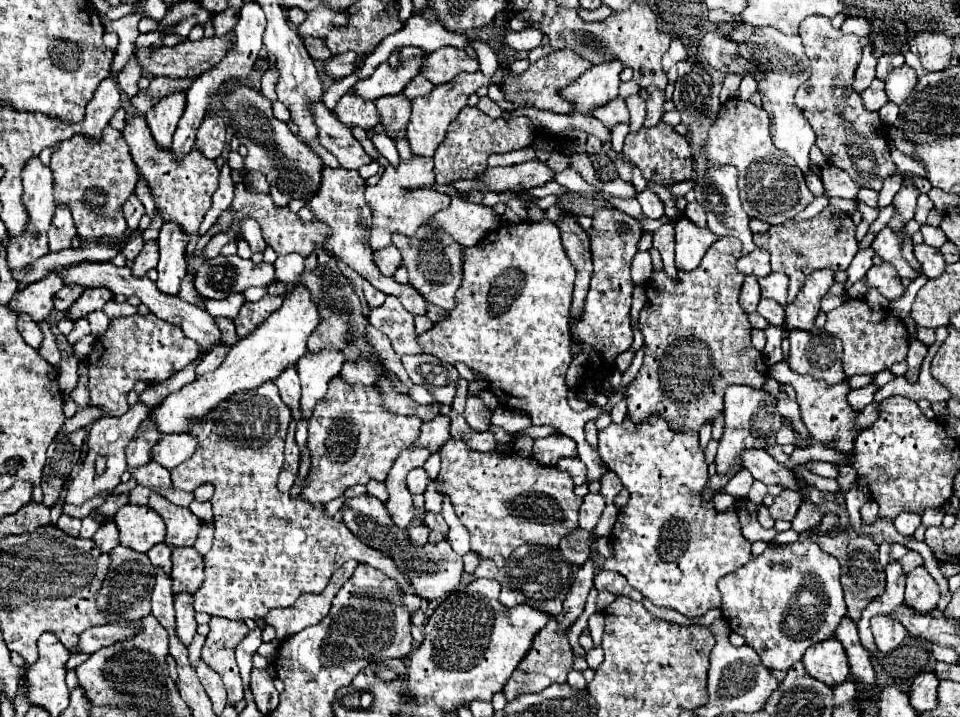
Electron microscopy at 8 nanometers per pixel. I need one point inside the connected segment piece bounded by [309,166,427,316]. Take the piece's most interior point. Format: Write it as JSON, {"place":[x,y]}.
{"place":[340,203]}

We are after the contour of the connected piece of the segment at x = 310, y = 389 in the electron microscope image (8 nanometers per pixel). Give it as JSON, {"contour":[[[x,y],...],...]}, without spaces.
{"contour":[[[323,348],[317,354],[305,354],[297,364],[297,374],[301,380],[301,412],[303,418],[311,418],[315,404],[325,396],[327,382],[339,374],[345,356],[335,352],[335,348]]]}

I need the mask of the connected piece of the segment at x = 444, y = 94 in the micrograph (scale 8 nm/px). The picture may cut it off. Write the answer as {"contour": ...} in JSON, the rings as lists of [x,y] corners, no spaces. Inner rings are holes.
{"contour":[[[481,72],[459,74],[459,76],[455,76],[455,80],[449,80],[447,84],[435,86],[429,96],[415,98],[413,100],[411,120],[407,124],[407,140],[409,140],[411,152],[415,156],[433,156],[435,150],[439,148],[439,144],[443,142],[447,126],[451,124],[451,120],[455,120],[455,116],[459,114],[459,110],[467,106],[469,94],[477,92],[481,86],[489,86],[489,80]]]}

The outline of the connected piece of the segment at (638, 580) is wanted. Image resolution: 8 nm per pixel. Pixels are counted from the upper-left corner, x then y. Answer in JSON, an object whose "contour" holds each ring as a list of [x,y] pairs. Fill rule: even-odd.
{"contour":[[[625,416],[621,424],[609,424],[605,430],[599,430],[597,452],[603,464],[615,472],[621,484],[629,490],[629,502],[619,510],[615,528],[609,536],[613,544],[613,556],[603,562],[603,570],[619,572],[655,606],[673,608],[687,618],[697,618],[711,608],[721,608],[717,580],[745,566],[753,556],[751,542],[741,534],[735,508],[717,512],[709,502],[701,500],[699,492],[687,494],[687,486],[705,486],[709,480],[699,434],[691,430],[679,430],[659,416],[651,416],[643,420],[643,424],[635,424],[629,420],[629,416]]]}

